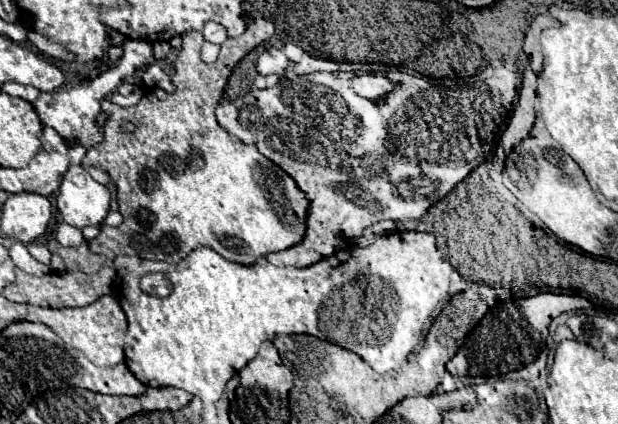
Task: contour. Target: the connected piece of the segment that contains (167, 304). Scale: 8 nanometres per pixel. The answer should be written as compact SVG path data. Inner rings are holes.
M390 232L386 238L376 238L366 248L350 242L346 248L340 248L332 256L324 256L306 268L278 268L266 260L244 266L230 262L204 246L192 250L178 264L142 260L138 256L116 256L114 266L122 278L120 306L128 318L128 332L124 338L126 366L146 386L182 388L202 398L202 402L216 402L222 396L226 382L256 356L258 346L280 334L310 334L328 340L358 354L380 374L400 368L416 348L422 328L432 312L450 300L448 286L450 274L454 272L442 254L438 254L434 234L428 232ZM150 270L160 270L172 282L174 290L168 298L160 300L140 290L140 276Z

